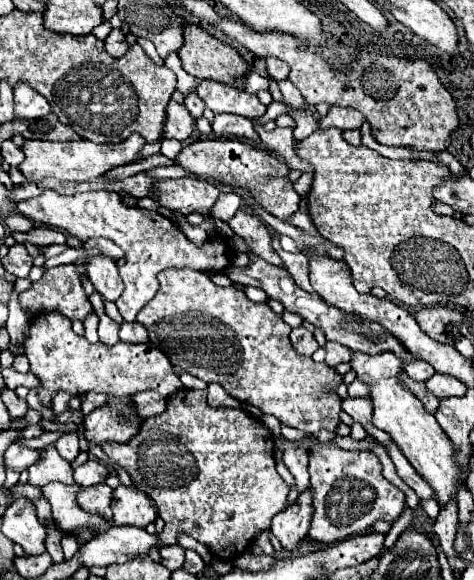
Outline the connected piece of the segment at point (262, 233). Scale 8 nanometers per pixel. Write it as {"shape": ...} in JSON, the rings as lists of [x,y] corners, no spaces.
{"shape":[[[237,211],[235,217],[229,219],[229,227],[235,231],[235,235],[239,235],[249,245],[249,249],[255,255],[259,255],[261,259],[265,259],[277,267],[285,267],[281,257],[271,249],[271,233],[259,221],[259,217],[249,215],[245,211]]]}

